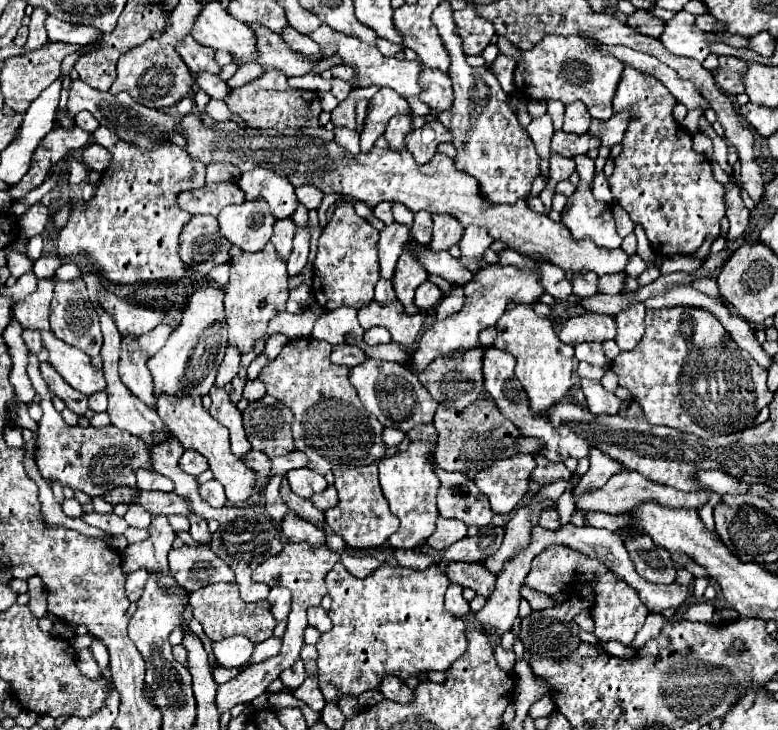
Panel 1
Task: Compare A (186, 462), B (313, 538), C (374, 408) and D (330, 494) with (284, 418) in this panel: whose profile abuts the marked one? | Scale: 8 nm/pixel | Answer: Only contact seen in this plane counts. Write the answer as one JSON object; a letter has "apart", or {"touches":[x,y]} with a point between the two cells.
{"A":"apart","B":"apart","C":"apart","D":"apart"}

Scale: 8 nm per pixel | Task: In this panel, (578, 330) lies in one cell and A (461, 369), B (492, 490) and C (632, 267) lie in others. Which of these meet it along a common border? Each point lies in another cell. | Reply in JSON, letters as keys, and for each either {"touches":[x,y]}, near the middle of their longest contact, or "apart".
{"A":"apart","B":"apart","C":"apart"}

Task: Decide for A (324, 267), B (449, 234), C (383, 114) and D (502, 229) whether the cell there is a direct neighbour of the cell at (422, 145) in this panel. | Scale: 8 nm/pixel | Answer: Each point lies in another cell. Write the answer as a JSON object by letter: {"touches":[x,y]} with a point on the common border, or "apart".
{"A":"apart","B":"apart","C":"apart","D":{"touches":[416,161]}}

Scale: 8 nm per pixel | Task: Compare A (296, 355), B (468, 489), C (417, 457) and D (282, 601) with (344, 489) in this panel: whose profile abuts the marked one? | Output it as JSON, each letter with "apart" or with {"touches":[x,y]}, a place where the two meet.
{"A":{"touches":[356,466]},"B":"apart","C":{"touches":[387,502]},"D":"apart"}

